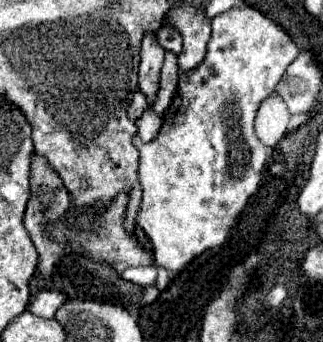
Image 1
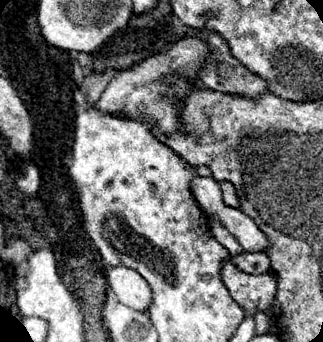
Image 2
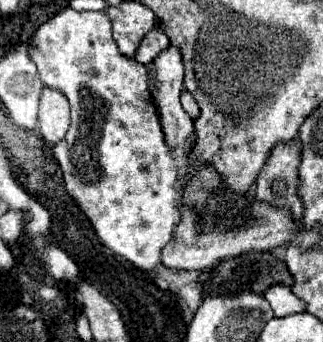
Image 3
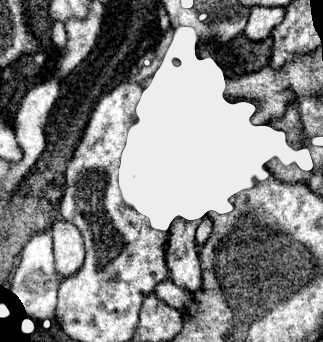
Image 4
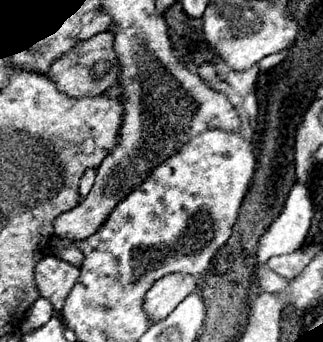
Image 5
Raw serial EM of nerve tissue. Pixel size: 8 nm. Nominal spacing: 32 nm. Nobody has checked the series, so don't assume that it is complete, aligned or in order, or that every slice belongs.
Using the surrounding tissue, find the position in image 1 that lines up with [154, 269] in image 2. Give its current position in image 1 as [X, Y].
[240, 112]

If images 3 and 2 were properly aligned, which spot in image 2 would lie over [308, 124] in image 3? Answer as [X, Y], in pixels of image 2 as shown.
[294, 92]

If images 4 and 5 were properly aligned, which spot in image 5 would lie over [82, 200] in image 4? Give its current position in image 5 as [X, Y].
[196, 248]

